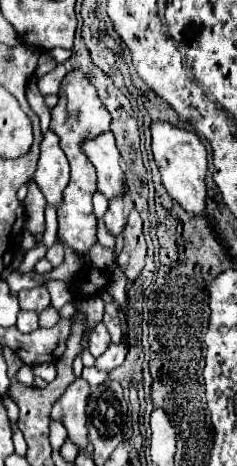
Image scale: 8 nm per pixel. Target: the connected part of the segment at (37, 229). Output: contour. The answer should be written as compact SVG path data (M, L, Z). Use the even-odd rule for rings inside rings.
M31 181L29 183L29 193L25 197L25 209L27 209L27 221L25 221L25 229L41 239L43 231L45 231L45 199L43 199L43 193L39 191L39 187Z

